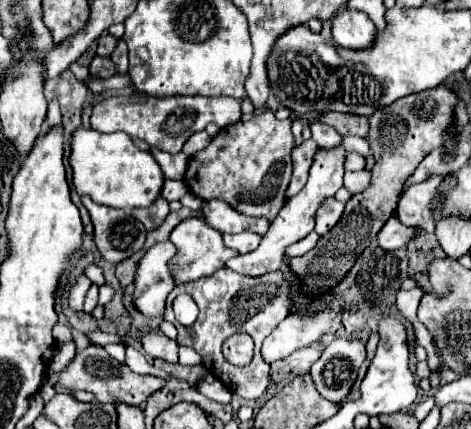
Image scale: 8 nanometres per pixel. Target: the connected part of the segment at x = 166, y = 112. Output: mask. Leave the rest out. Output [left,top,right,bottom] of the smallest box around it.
[90,96,248,154]

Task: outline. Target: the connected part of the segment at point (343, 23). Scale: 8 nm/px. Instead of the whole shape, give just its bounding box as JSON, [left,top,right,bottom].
[332,6,376,48]

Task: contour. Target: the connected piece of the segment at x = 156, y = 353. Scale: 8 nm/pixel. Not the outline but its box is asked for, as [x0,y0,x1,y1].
[142,332,178,362]

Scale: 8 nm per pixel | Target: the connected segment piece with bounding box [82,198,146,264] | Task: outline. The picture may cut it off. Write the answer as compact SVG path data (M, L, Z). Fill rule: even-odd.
M82 198L94 222L94 242L102 252L104 260L118 264L142 250L146 240L146 228L142 222L132 218L128 210L112 210L100 206L90 198Z

